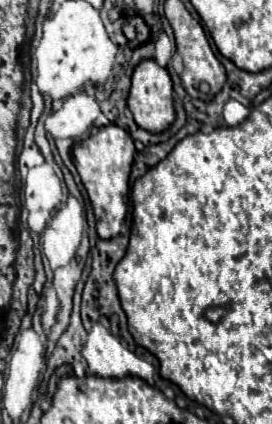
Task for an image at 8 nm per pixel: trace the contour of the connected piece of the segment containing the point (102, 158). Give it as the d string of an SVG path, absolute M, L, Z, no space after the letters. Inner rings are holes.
M115 123L93 129L93 133L87 139L75 143L73 147L73 163L89 193L95 219L97 219L97 233L101 239L115 237L127 215L129 173L133 165L133 155L135 155L135 145L133 145L131 135Z

